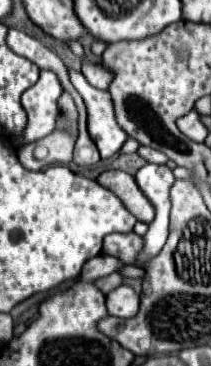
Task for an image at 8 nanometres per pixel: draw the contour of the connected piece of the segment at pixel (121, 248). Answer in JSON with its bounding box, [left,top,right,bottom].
[103,233,143,265]

